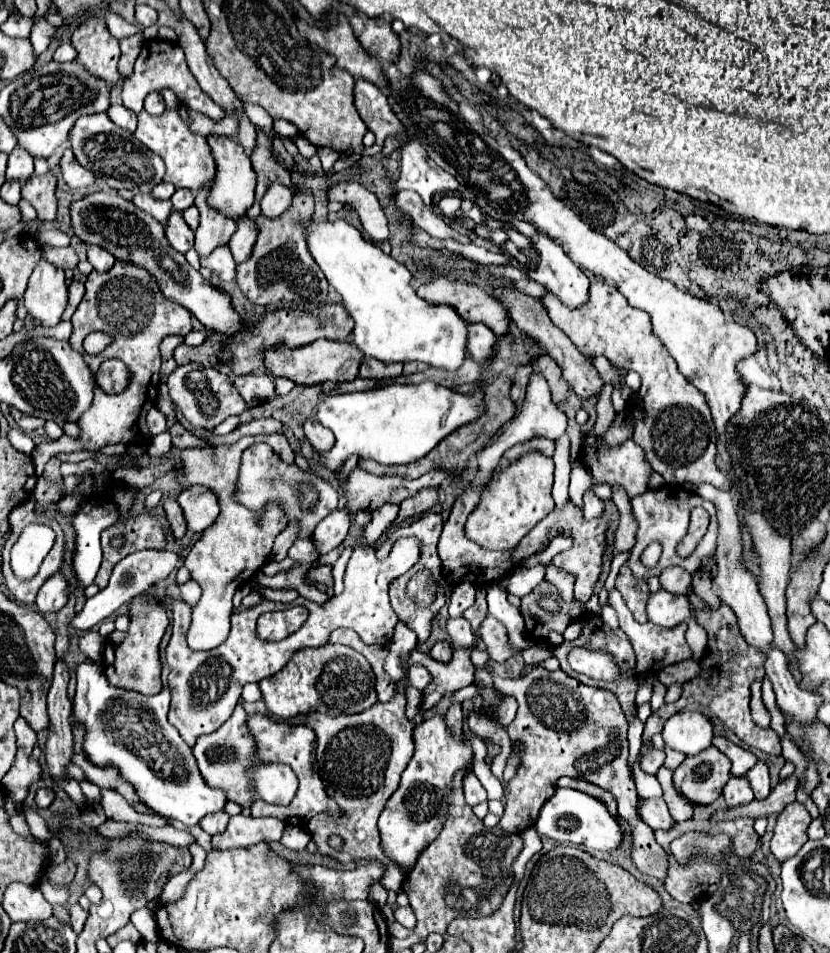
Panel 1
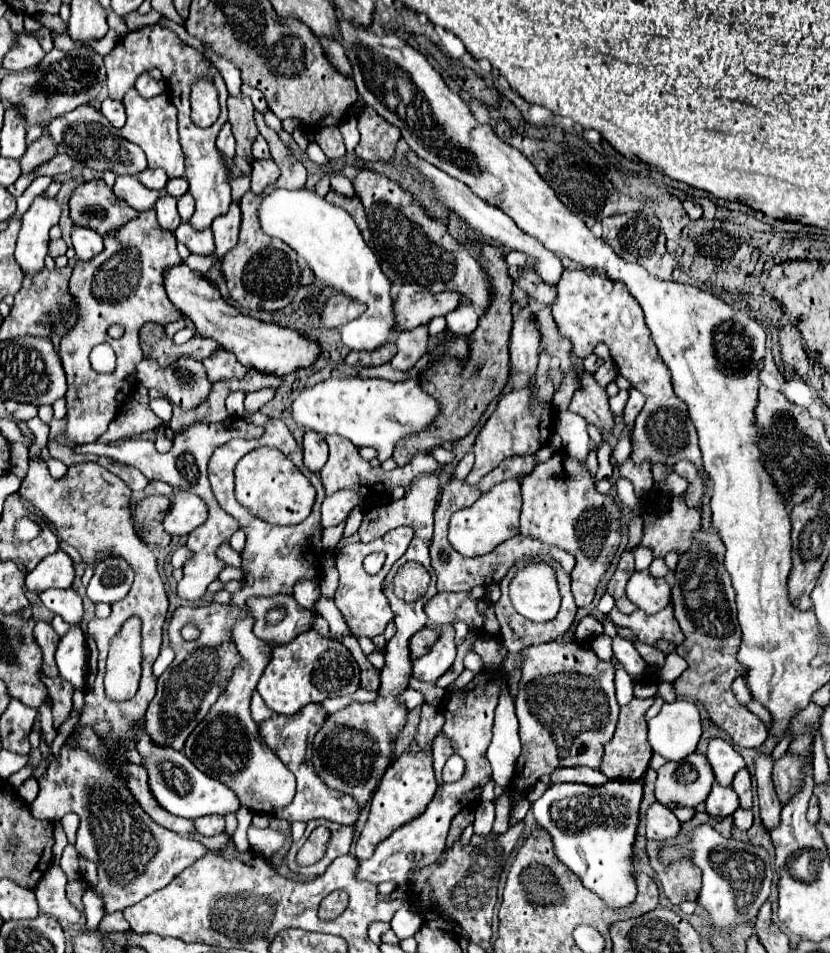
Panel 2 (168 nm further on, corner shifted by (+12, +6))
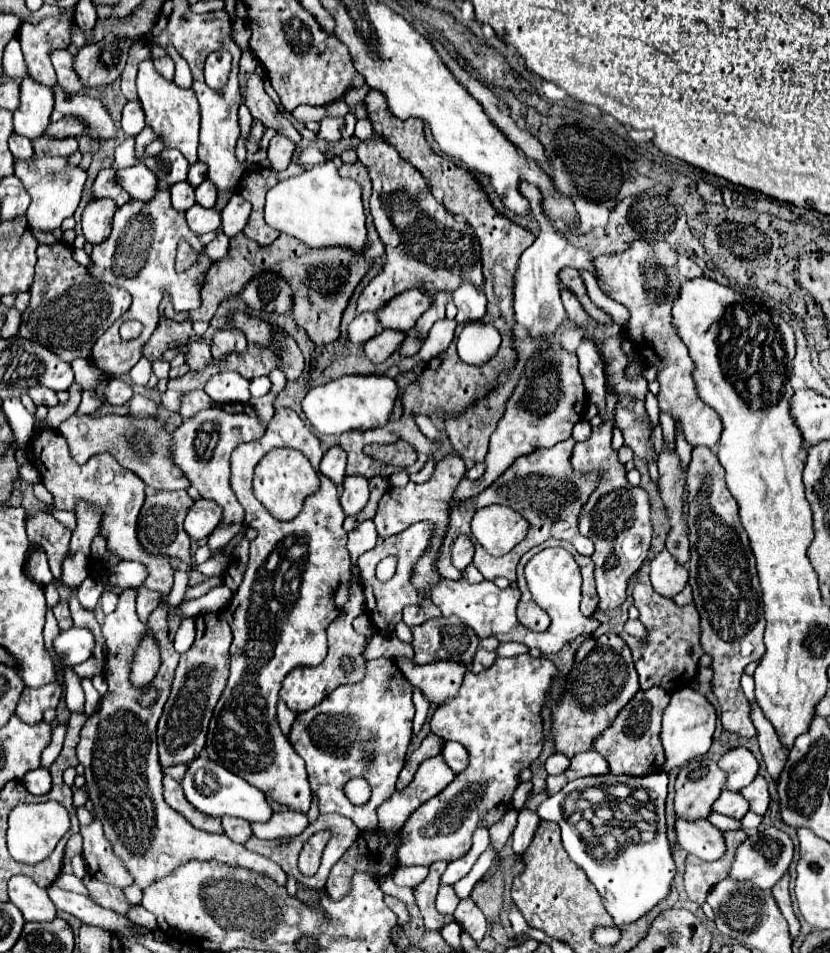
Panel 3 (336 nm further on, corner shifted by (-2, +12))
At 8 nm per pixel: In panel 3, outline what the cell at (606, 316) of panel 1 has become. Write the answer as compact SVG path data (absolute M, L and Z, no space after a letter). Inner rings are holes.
M637 239L629 245L627 251L615 255L601 255L595 259L595 267L599 271L599 287L603 293L617 303L625 305L631 313L629 325L623 329L627 339L635 343L637 353L641 353L641 327L643 327L643 357L649 365L657 367L657 381L661 383L661 391L657 395L659 409L673 415L673 419L681 421L681 429L689 445L705 445L715 447L721 435L721 419L703 403L695 391L693 381L693 363L687 355L685 343L675 335L671 327L671 307L675 303L675 295L679 295L681 275L677 269L679 253L673 245L665 241L647 243ZM649 347L653 353L649 353Z

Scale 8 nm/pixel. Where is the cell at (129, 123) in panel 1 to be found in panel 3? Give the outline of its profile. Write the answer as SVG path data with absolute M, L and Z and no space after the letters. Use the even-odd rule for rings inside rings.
M129 101L125 107L123 107L123 119L121 119L121 125L123 125L123 133L125 135L139 135L145 127L145 115L143 115L143 109L141 109L141 103L139 101Z

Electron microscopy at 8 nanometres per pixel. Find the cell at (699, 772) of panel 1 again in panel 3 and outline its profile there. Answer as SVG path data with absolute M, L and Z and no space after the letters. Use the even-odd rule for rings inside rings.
M707 757L683 765L675 781L675 813L685 821L709 817L711 805L725 787L725 777L717 763Z

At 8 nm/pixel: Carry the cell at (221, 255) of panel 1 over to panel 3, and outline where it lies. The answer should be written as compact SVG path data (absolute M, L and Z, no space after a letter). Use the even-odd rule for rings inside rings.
M193 205L189 211L187 211L187 223L189 227L195 231L195 233L209 233L209 231L215 231L219 225L221 225L221 215L211 207L211 209L205 209L201 205Z

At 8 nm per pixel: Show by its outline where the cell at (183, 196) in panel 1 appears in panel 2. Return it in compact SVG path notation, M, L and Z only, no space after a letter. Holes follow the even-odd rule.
M185 177L169 179L165 191L167 191L167 195L171 195L171 197L181 197L181 195L187 191L187 179L185 179Z

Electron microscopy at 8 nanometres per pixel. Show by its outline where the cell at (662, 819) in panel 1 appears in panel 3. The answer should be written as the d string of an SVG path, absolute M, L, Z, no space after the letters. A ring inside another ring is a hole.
M677 819L675 825L677 841L679 845L699 859L715 861L725 853L725 837L723 831L719 831L715 825L711 825L707 819L697 821L683 821Z

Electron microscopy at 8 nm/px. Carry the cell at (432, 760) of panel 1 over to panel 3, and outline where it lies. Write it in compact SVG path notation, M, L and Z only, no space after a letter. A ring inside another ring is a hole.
M441 755L425 759L417 769L415 779L403 791L395 791L389 801L377 807L379 829L399 831L419 805L441 793L453 779L455 773L447 767Z

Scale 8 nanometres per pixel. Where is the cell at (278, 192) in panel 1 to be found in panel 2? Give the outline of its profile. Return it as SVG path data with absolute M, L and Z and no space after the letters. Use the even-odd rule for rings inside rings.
M253 161L253 171L251 171L251 191L257 195L263 195L263 191L273 185L279 177L277 165L269 161Z

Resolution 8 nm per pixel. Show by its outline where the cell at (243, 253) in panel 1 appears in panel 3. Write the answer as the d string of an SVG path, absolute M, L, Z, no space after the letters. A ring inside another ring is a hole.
M233 193L233 197L229 199L227 207L225 207L223 213L221 213L223 233L225 233L227 237L241 233L243 227L247 225L249 213L251 213L251 205L249 205L239 193Z

